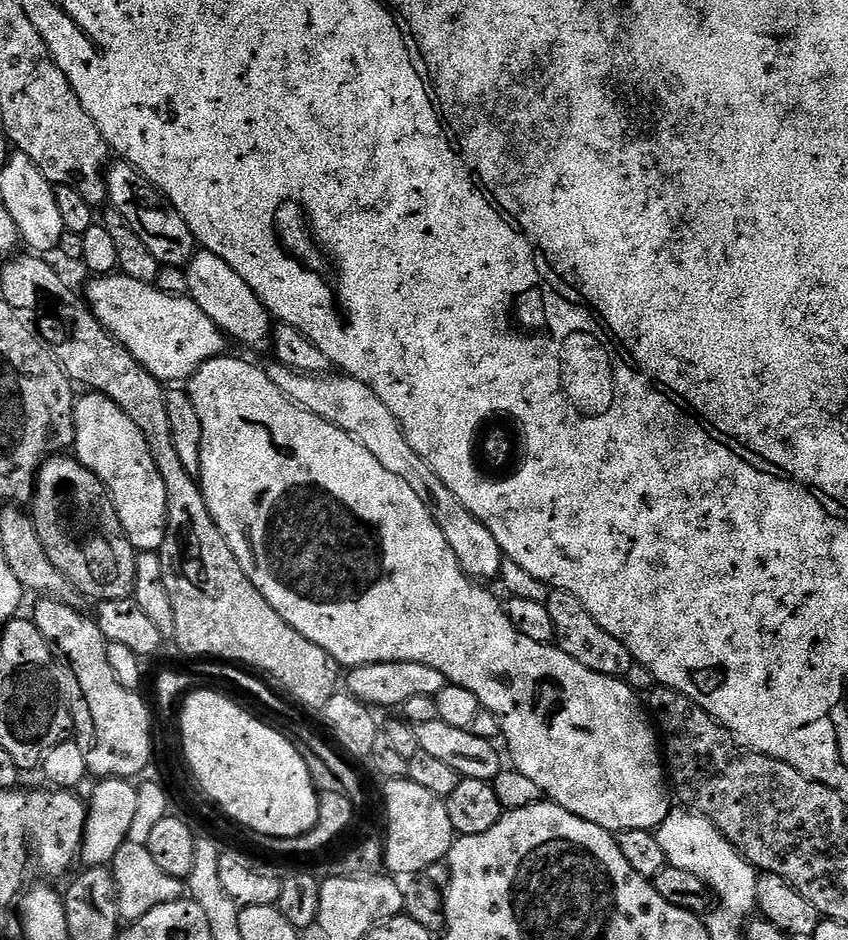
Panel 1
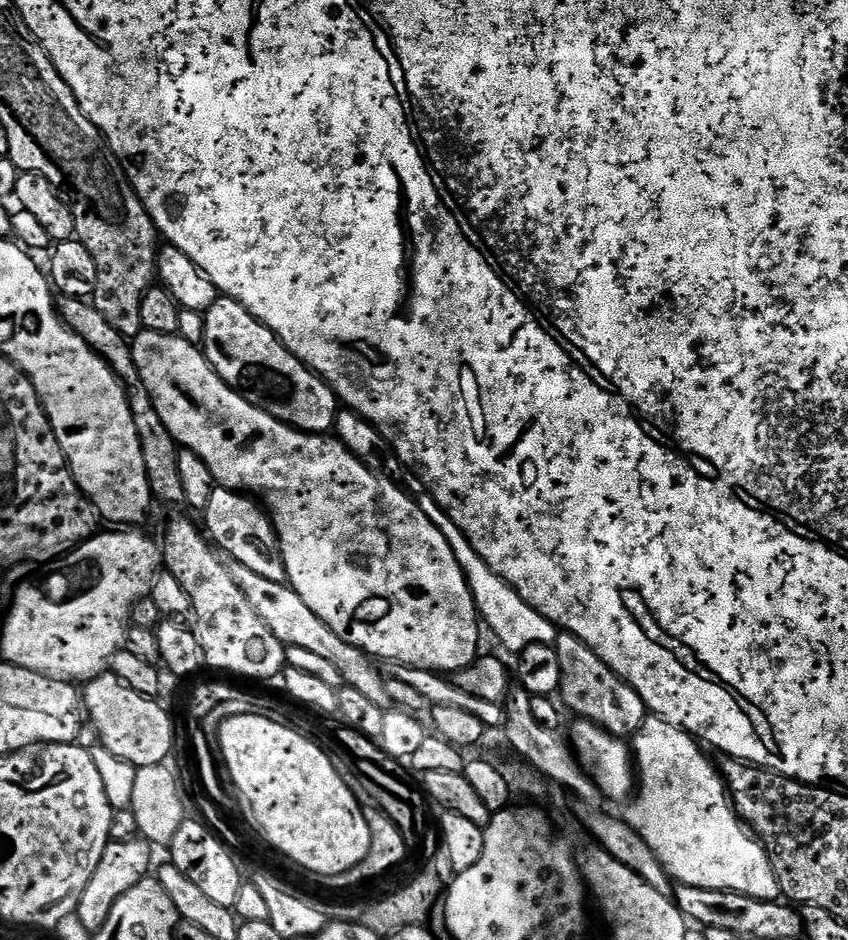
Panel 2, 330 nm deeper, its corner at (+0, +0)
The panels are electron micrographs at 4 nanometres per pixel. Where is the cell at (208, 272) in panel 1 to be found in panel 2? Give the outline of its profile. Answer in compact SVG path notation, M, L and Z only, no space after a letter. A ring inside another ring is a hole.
M221 295L204 313L202 351L228 385L284 424L313 434L328 434L335 429L338 397L331 386L231 296Z

